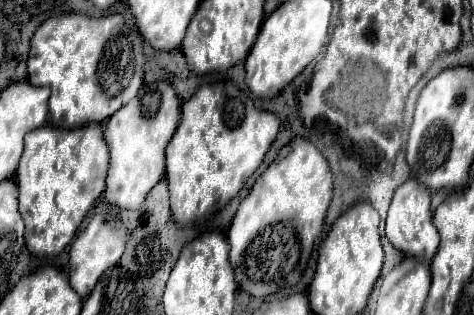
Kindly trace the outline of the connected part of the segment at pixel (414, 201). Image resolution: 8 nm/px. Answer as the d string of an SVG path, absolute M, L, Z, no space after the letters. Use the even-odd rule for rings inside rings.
M415 178L407 180L395 190L393 202L389 206L387 214L387 224L385 224L385 234L389 242L401 250L405 256L411 258L423 258L431 262L431 258L437 254L439 248L439 232L433 224L433 212L431 212L431 192L415 182Z

